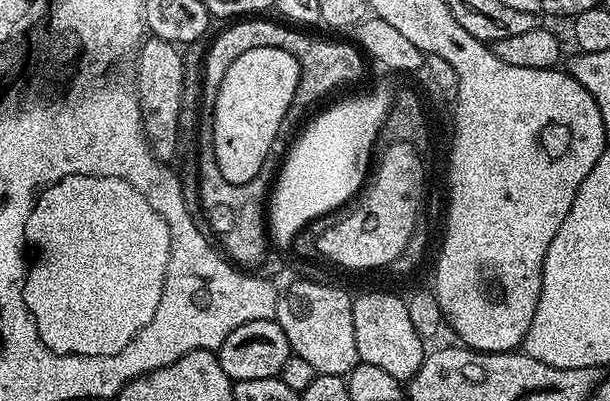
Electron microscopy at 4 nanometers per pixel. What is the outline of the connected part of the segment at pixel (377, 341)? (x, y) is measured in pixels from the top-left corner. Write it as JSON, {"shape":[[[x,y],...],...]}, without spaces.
{"shape":[[[372,290],[369,294],[356,294],[352,300],[354,312],[354,340],[358,344],[360,361],[374,364],[390,376],[407,383],[422,364],[426,353],[425,339],[414,332],[414,323],[410,320],[408,303],[396,294],[387,294],[384,290]]]}

